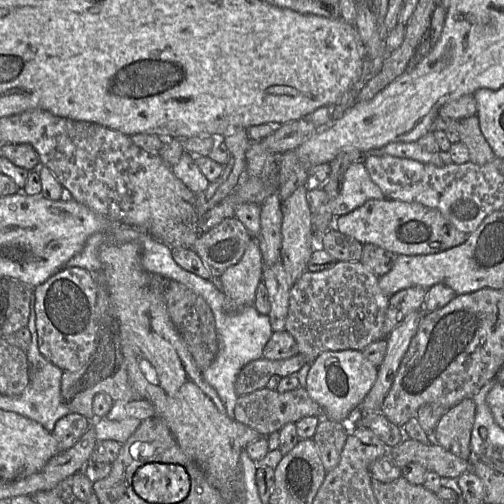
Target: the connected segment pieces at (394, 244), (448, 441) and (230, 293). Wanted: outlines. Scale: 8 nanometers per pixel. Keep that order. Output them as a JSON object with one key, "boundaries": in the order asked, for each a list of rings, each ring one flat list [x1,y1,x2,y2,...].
{"boundaries":[[[371,199,351,212,335,217,333,228,361,244,373,244,394,255,427,255,464,243,468,234,458,230,442,214,419,203]],[[472,398,448,408,433,432,435,443,463,460,472,461,470,439,475,413,476,405]],[[251,236,241,260,220,277,221,291,238,307,253,306,258,285,262,281,263,257,256,239]]]}

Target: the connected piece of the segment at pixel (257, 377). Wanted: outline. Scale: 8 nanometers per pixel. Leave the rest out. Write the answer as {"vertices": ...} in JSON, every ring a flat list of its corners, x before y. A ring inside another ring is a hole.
{"vertices":[[299,353,282,360,268,360,264,357,254,360,239,372,235,382,236,393,239,397,263,389,273,375,284,377,297,374,306,363,306,358]]}

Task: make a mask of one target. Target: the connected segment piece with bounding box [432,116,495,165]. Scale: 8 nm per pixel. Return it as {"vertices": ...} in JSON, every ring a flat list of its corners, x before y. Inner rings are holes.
{"vertices":[[438,116,432,125,432,130,454,130,459,135,469,152,469,161,483,165,495,158,495,155,483,136,477,116,462,119,450,119]]}

